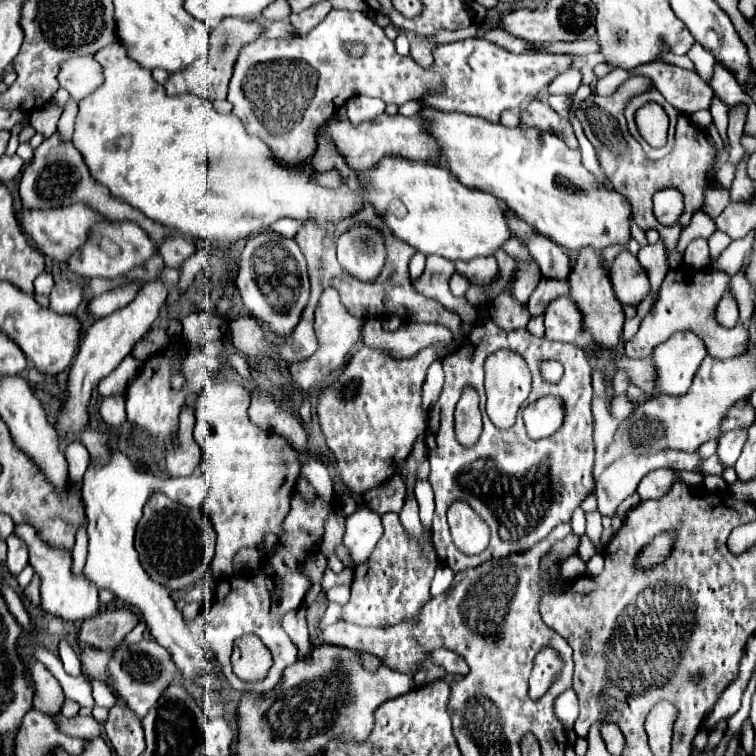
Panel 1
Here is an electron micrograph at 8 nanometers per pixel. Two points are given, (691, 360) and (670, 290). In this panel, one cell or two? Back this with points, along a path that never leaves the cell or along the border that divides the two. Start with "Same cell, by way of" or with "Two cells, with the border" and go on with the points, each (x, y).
Two cells, with the border (658, 346), (666, 342), (677, 332), (692, 330), (698, 334), (698, 337), (702, 338), (702, 341), (705, 341), (708, 357)

